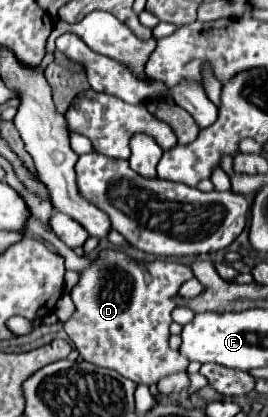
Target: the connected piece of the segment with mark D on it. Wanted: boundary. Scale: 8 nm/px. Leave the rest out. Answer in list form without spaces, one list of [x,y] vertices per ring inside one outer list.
[[[102,251],[98,261],[82,271],[78,285],[70,291],[76,313],[64,323],[64,331],[84,361],[114,369],[136,383],[156,385],[158,379],[188,367],[186,357],[170,351],[168,327],[172,323],[170,313],[176,307],[172,297],[192,277],[192,269],[184,263],[136,263],[120,251]]]

